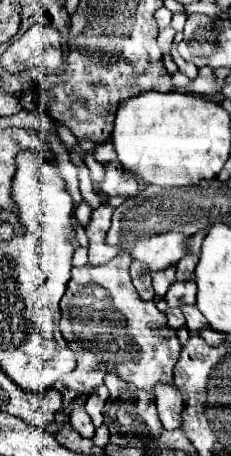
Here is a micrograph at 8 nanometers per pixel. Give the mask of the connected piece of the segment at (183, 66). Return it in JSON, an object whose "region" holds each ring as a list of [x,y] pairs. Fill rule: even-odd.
{"region":[[[174,41],[171,43],[171,55],[174,58],[178,70],[181,73],[185,74],[190,80],[193,80],[197,77],[198,73],[197,67],[193,63],[185,61],[179,55]]]}

